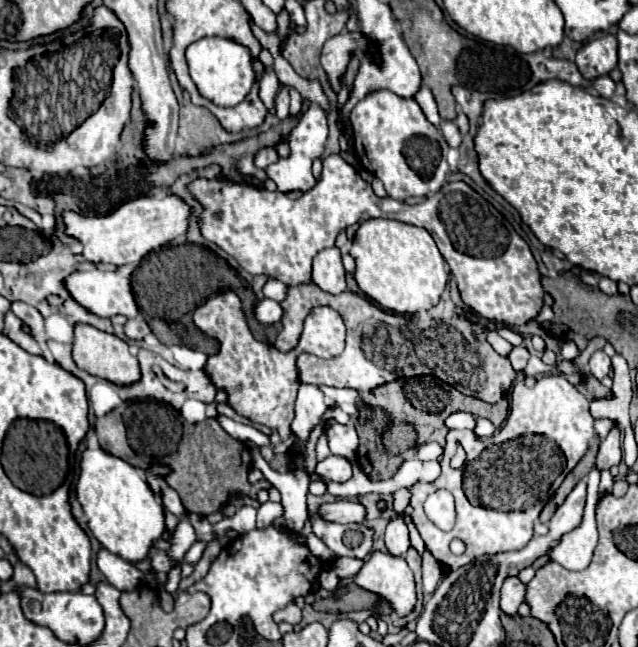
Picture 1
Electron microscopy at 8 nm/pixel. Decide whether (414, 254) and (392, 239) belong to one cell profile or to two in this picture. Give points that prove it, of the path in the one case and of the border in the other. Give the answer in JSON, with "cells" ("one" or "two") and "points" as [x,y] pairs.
{"cells":"one","points":[[412,254]]}

